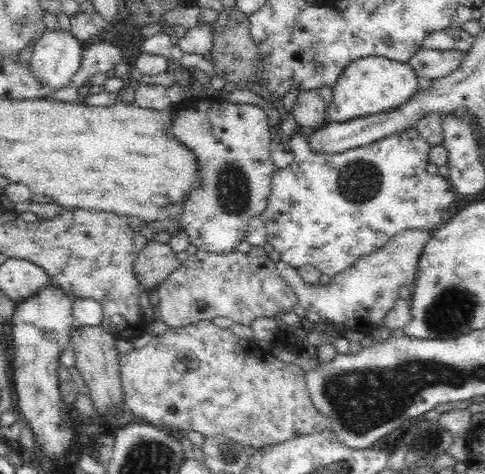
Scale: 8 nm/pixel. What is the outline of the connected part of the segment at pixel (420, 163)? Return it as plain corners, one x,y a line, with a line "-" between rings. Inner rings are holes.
297,125
294,134
288,137
294,162
287,168
276,168
274,171
268,207
261,215
267,229
268,244
280,254
282,262
294,268
311,265
321,274
338,274
359,256
382,248
398,232
433,232
444,224
450,204
458,199
446,178
426,171
431,144
426,142
416,127
340,153
315,152
308,145
308,136
300,132
300,125

